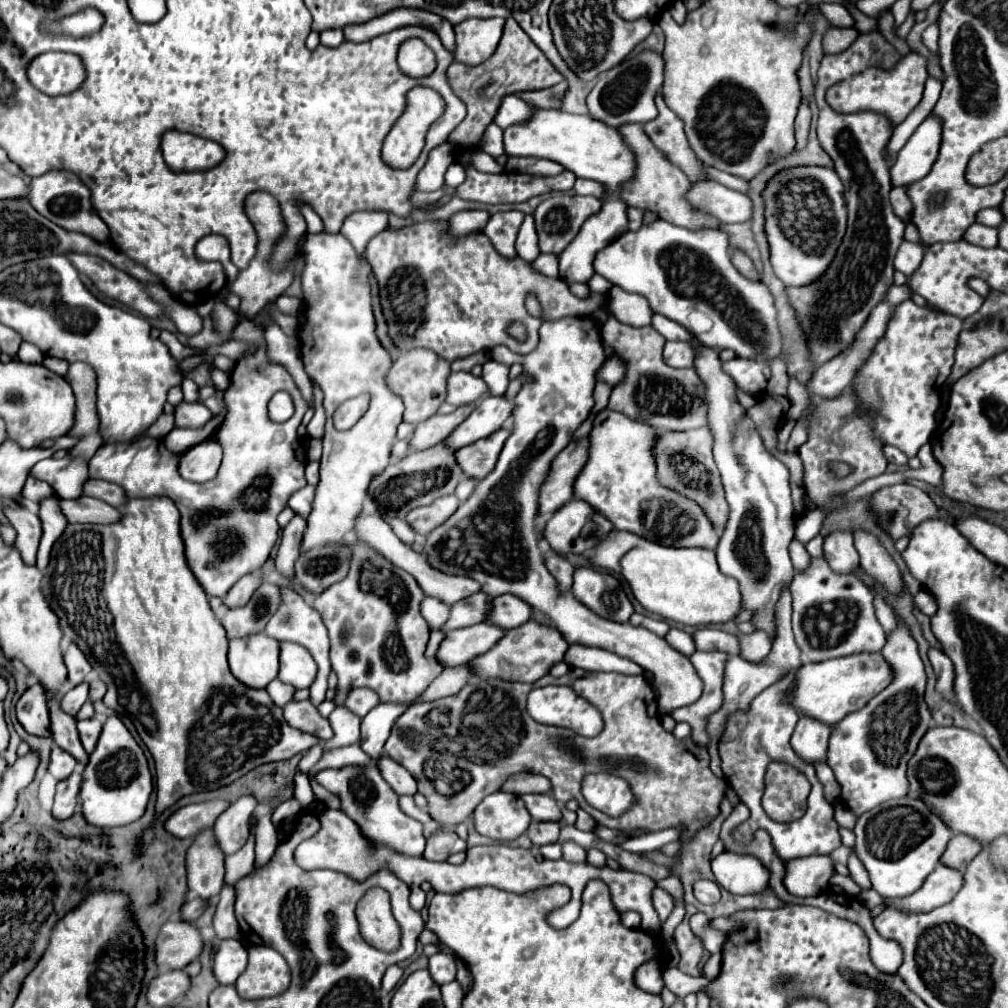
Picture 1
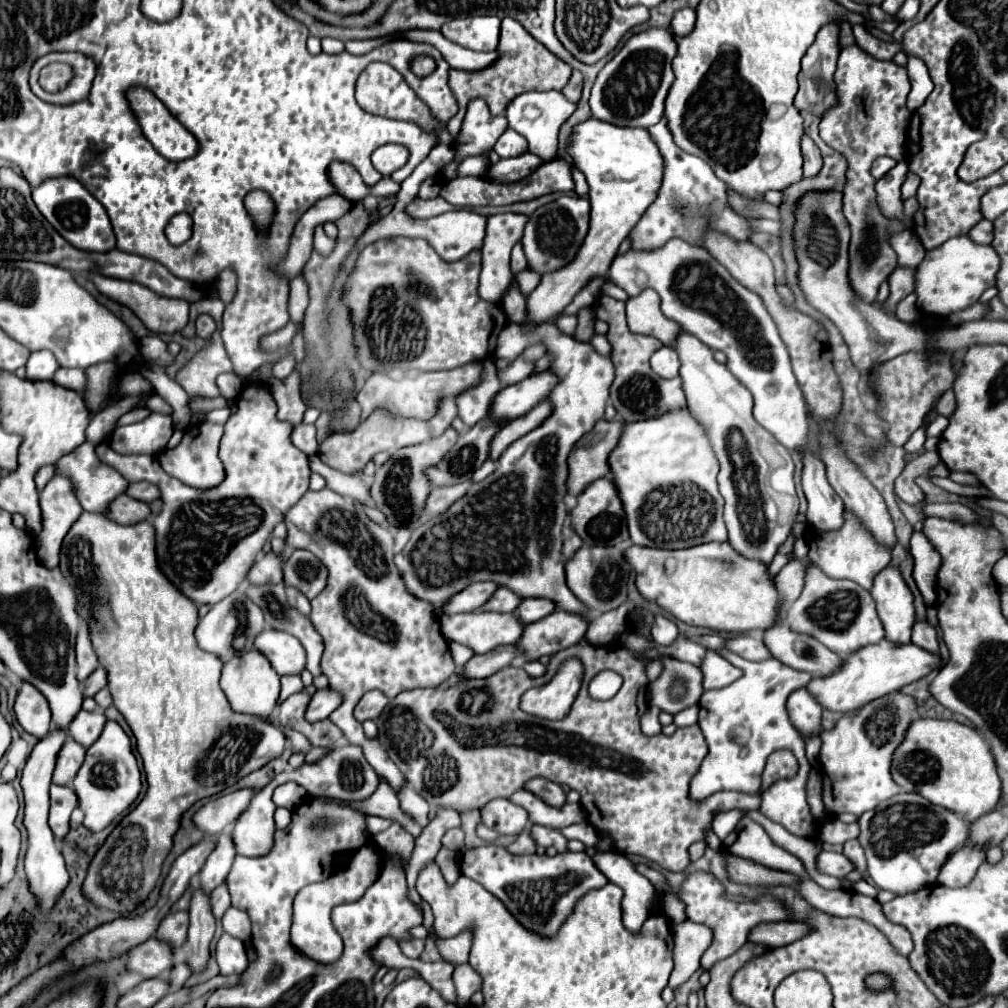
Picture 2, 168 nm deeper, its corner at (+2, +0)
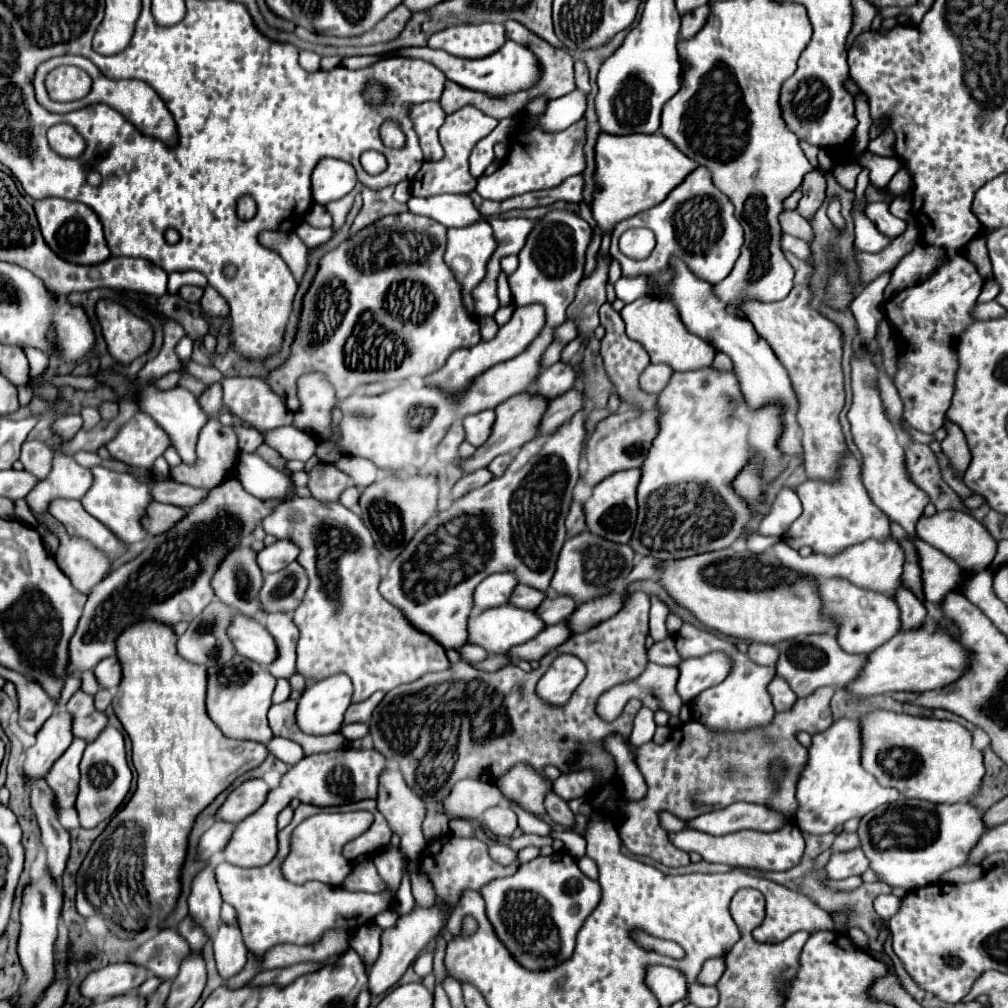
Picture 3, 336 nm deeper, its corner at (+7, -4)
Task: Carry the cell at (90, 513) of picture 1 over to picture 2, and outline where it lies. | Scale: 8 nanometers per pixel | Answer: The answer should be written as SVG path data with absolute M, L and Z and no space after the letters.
M121 495L111 503L107 517L111 517L113 521L119 521L121 525L135 525L151 517L151 507L145 501L137 501L129 495Z

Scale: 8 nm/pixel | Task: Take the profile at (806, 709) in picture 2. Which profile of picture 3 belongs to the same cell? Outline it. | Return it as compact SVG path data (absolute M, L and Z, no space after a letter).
M774 677L774 681L770 683L768 691L772 695L772 703L774 703L774 707L776 707L778 713L792 709L794 701L798 699L796 693L790 689L790 685L782 677Z

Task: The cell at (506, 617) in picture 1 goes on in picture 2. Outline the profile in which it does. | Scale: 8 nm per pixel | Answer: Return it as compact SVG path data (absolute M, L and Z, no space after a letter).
M531 597L531 599L525 599L519 609L517 609L517 617L521 621L525 621L525 625L533 623L533 621L539 621L543 617L547 617L549 613L555 611L555 603L551 603L549 599L539 599L539 597Z

